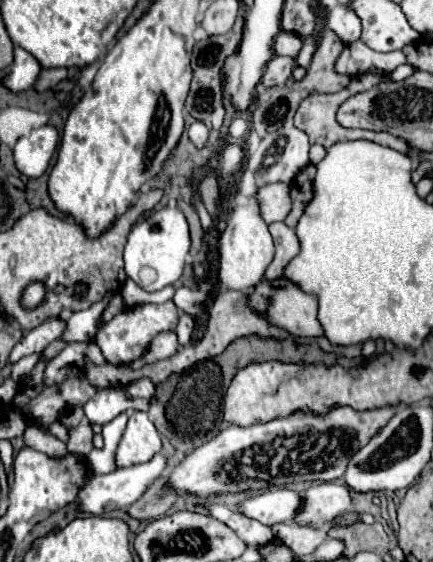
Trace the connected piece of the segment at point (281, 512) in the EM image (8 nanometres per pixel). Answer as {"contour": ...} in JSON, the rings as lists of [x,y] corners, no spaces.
{"contour":[[[274,486],[252,498],[246,498],[234,506],[234,510],[246,518],[258,520],[264,526],[280,522],[294,522],[294,516],[302,508],[302,494],[288,487]]]}

